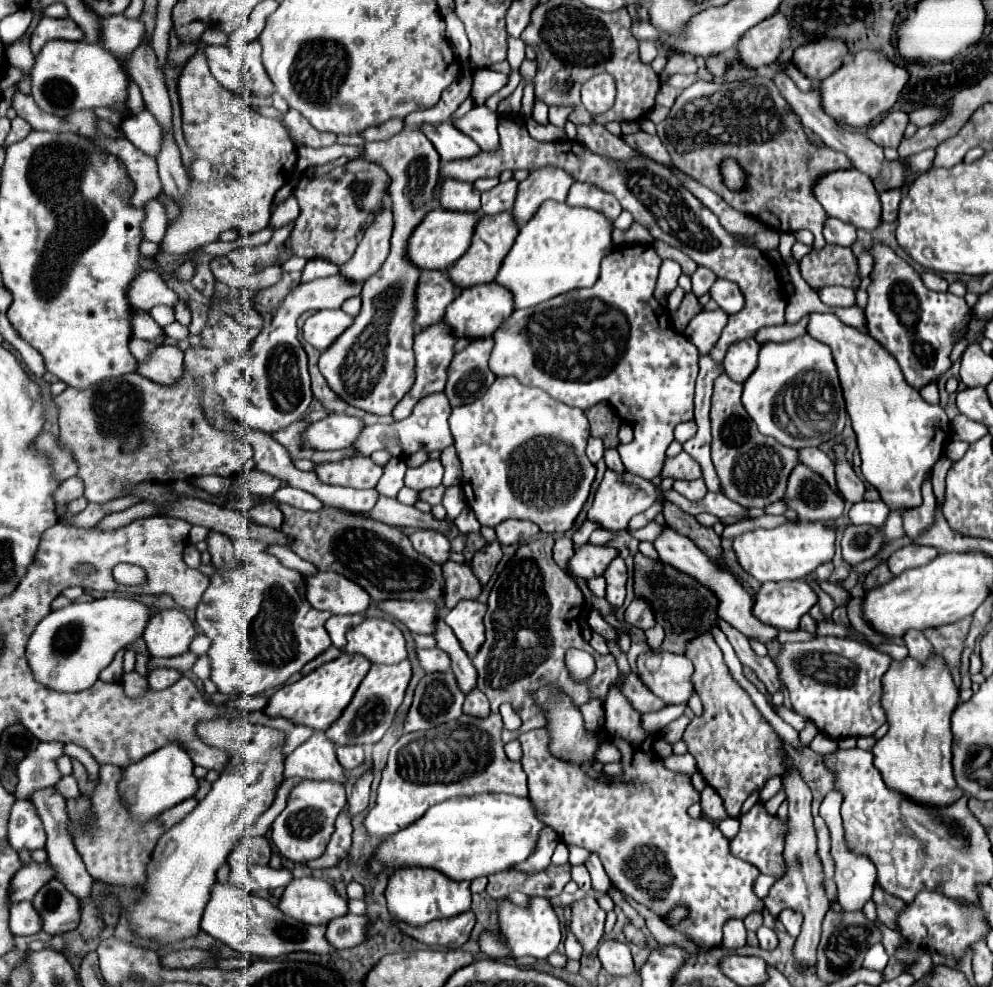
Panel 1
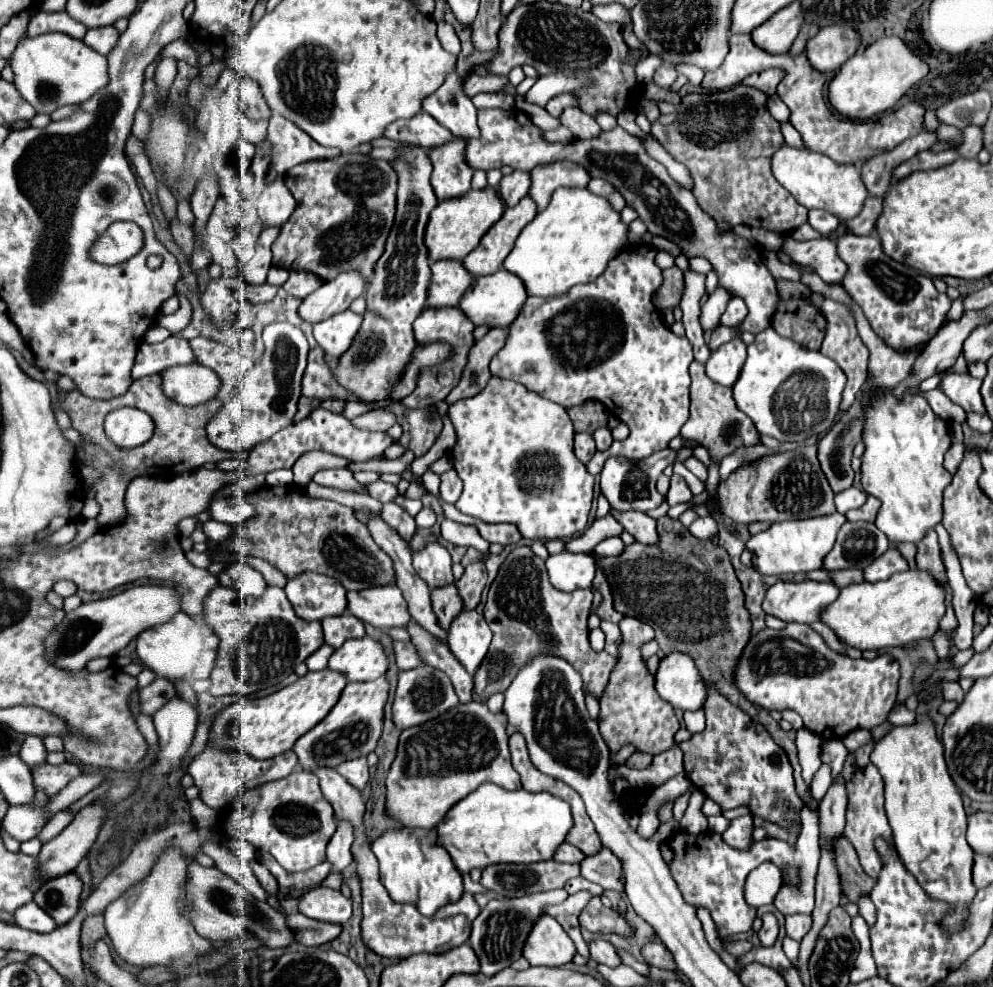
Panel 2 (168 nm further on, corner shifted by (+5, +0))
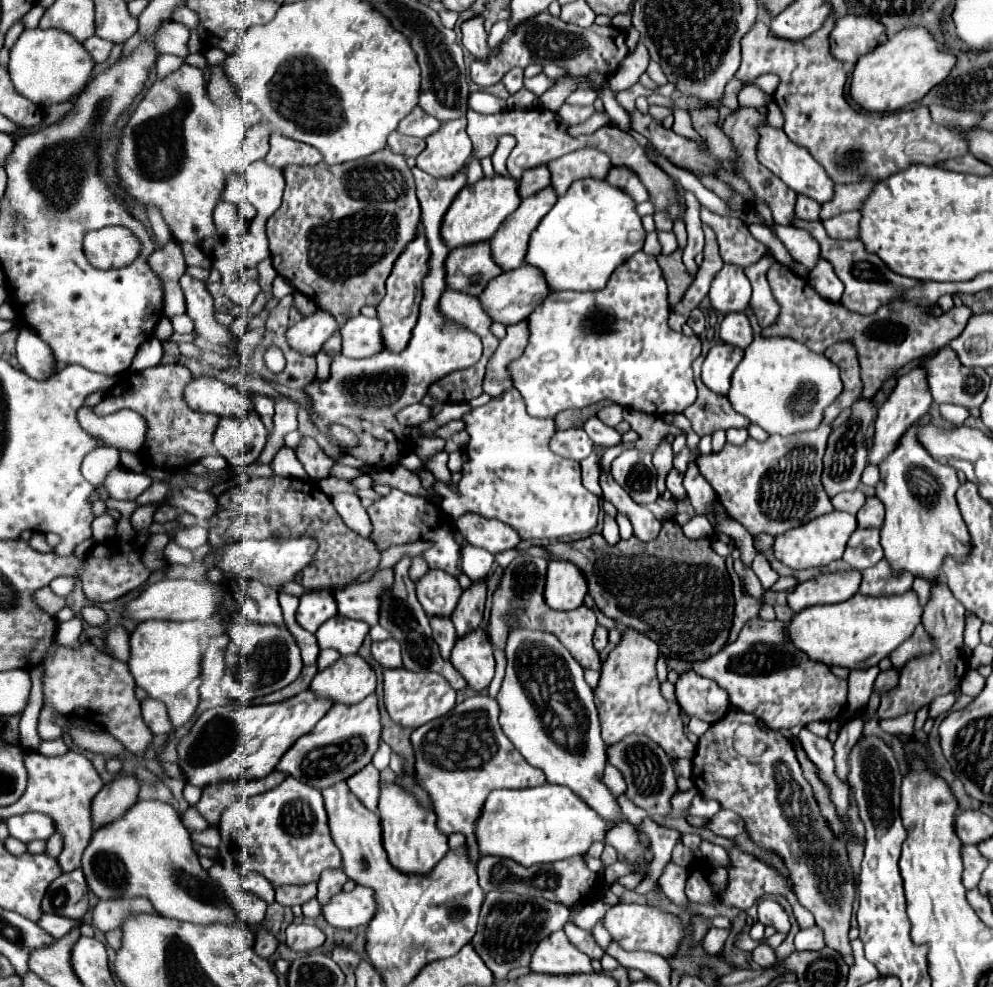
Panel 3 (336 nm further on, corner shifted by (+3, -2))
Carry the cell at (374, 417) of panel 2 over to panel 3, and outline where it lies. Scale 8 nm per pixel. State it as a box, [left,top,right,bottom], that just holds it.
[397,403,429,425]

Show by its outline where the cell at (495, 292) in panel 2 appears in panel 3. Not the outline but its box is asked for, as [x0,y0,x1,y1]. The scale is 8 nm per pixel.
[479,265,549,325]

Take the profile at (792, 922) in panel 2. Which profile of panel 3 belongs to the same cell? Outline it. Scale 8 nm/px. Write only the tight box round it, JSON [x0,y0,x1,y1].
[795,925,823,951]

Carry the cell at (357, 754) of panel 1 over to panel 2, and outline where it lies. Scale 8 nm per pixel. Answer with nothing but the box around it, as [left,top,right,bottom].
[337,757,369,791]

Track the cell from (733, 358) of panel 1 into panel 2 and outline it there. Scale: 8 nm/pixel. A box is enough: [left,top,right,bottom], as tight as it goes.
[705,339,745,385]

